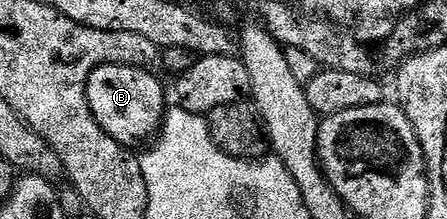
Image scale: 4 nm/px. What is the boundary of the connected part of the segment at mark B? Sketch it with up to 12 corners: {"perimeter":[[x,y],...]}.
{"perimeter":[[99,66],[88,103],[118,144],[159,131],[163,84],[138,66]]}

